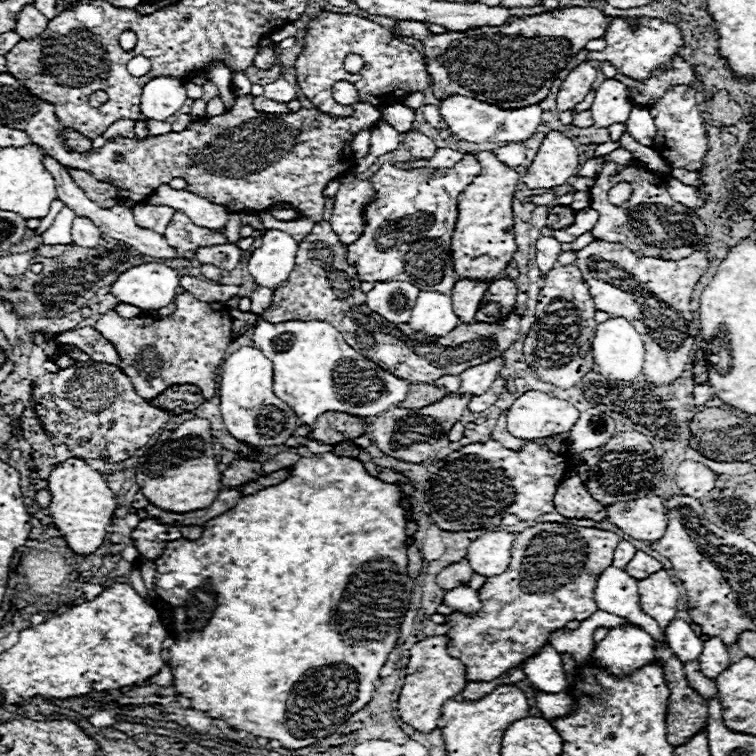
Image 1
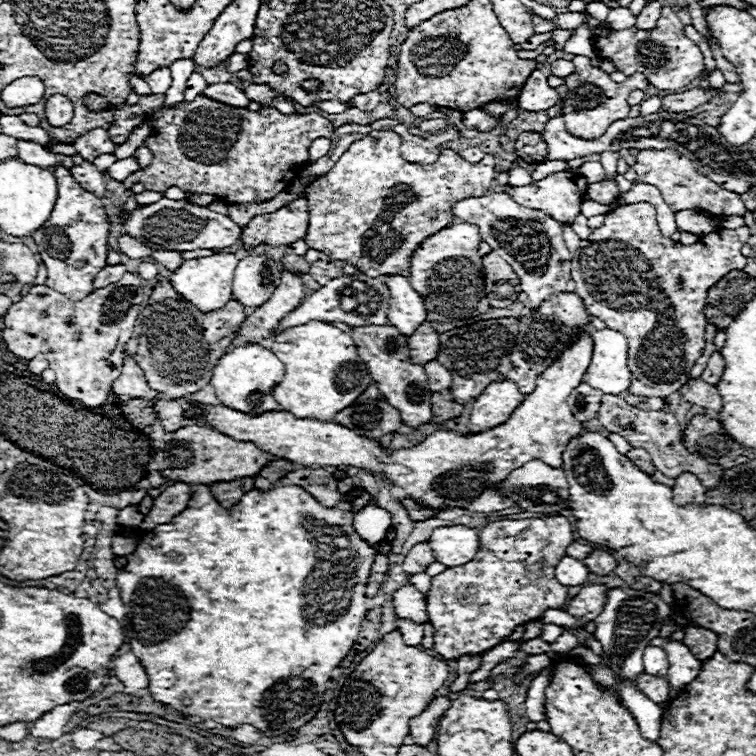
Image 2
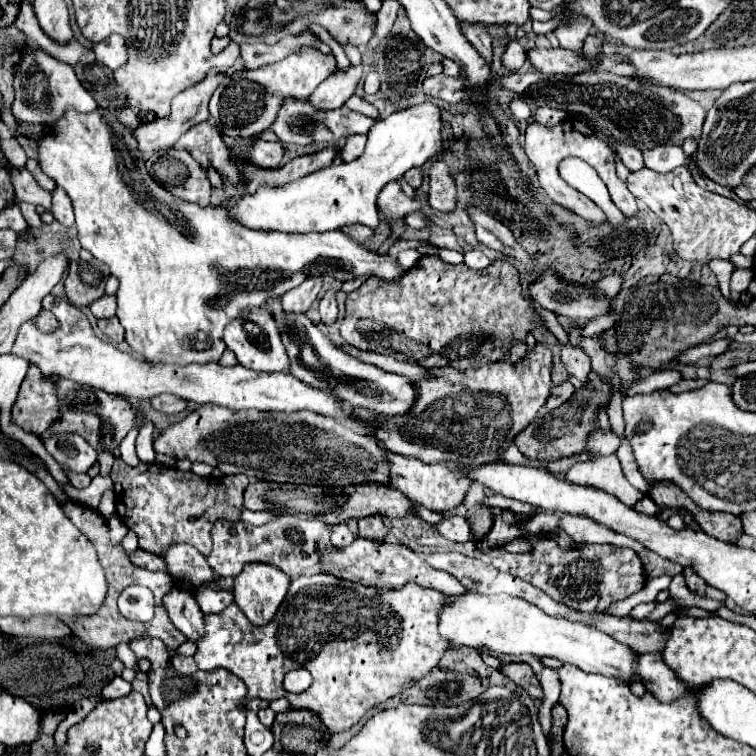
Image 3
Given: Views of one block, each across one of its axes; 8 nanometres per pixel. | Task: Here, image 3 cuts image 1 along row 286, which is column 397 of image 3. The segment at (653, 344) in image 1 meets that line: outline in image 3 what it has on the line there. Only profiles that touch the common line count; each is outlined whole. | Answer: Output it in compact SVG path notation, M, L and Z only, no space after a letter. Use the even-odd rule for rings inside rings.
M314 574L314 576L302 576L302 578L296 578L292 580L290 584L290 590L280 606L280 612L276 614L276 618L266 624L266 626L254 626L254 624L248 624L248 618L242 614L242 610L238 608L236 602L232 602L226 610L218 612L218 614L206 614L206 634L200 638L198 644L198 652L194 656L198 668L202 670L214 670L214 668L228 668L232 674L240 676L246 686L248 686L248 698L264 698L264 700L278 700L278 698L284 698L288 692L284 690L284 676L290 672L290 670L298 670L298 668L306 668L310 674L312 674L312 686L308 690L304 690L302 694L288 694L288 702L292 704L292 708L296 710L312 710L316 712L324 724L330 728L332 734L336 732L342 732L342 730L348 730L350 726L354 726L370 708L386 702L388 698L394 698L398 696L406 684L408 688L420 680L422 676L426 676L442 658L442 654L448 650L448 642L444 642L442 636L438 636L438 612L440 612L440 604L444 604L444 600L448 600L448 596L436 592L436 590L428 590L428 588L422 588L418 584L406 584L404 588L392 588L392 590L386 590L386 588L364 588L362 584L354 584L354 582L346 582L346 580L332 580L332 576L322 576L322 574Z

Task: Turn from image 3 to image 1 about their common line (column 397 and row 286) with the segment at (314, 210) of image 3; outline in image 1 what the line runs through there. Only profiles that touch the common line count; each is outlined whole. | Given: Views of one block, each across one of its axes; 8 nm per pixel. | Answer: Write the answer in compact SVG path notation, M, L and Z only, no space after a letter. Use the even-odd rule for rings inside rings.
M140 264L112 284L112 294L118 302L138 306L140 310L160 310L174 302L178 288L178 272L164 264Z

